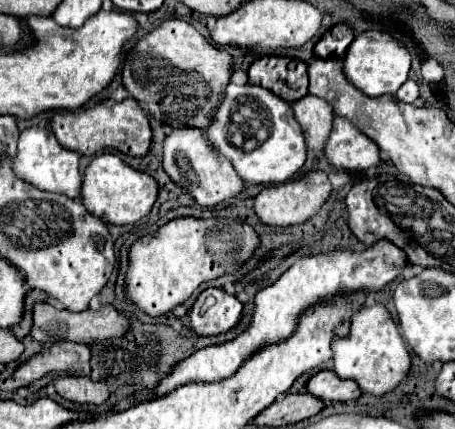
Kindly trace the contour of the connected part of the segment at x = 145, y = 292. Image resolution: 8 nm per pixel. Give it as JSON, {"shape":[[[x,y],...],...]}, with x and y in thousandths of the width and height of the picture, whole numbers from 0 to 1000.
{"shape":[[[389,506],[358,524],[341,548],[319,548],[292,566],[279,627],[279,697],[332,739],[354,739],[407,706],[429,674],[495,636],[516,636],[552,604],[569,576],[560,534],[525,510],[429,510]]]}

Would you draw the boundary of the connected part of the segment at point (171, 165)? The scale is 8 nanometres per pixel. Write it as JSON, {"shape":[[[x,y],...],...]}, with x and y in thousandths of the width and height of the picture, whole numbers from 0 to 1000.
{"shape":[[[380,301],[358,343],[358,394],[363,403],[424,455],[442,483],[473,483],[477,473],[525,455],[538,441],[538,422],[521,408],[503,371],[495,371],[451,319],[442,301]]]}

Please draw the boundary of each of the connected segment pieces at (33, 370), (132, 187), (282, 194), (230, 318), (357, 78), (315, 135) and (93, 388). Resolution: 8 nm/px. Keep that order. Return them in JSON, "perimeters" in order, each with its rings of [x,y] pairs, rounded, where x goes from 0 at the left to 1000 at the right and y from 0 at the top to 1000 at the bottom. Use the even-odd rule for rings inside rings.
{"perimeters":[[[[147,800],[147,814],[116,804],[116,809],[95,809],[90,823],[68,832],[55,851],[46,851],[33,869],[29,883],[42,897],[64,897],[108,869],[160,869],[174,865],[182,846],[196,846],[200,837],[200,814],[196,804],[182,800]]],[[[226,357],[226,361],[213,361],[187,394],[178,464],[182,464],[182,478],[231,520],[279,524],[279,520],[305,515],[332,492],[345,464],[345,422],[332,408],[288,394],[257,361]]],[[[684,399],[666,417],[653,417],[653,422],[644,417],[635,427],[618,427],[618,431],[600,431],[600,436],[578,441],[560,459],[560,497],[587,524],[604,524],[604,529],[662,524],[662,520],[679,515],[688,501],[697,501],[697,492],[723,464],[727,445],[732,445],[732,436],[719,417],[719,403],[714,399]]],[[[451,674],[415,725],[415,744],[433,781],[481,781],[525,758],[534,744],[534,706],[490,674]],[[455,692],[473,692],[473,711],[451,716]]],[[[798,72],[767,105],[758,128],[758,175],[763,184],[798,212],[807,226],[837,226],[846,217],[873,217],[873,207],[895,189],[903,161],[903,128],[873,91],[846,72]]],[[[675,221],[640,249],[648,259],[653,287],[666,296],[675,343],[705,352],[732,296],[732,249],[714,231],[701,231],[692,221]]],[[[147,874],[147,879],[125,879],[116,888],[125,916],[174,944],[222,944],[240,930],[240,907],[231,893],[200,888],[196,879],[169,879],[169,874]]]]}

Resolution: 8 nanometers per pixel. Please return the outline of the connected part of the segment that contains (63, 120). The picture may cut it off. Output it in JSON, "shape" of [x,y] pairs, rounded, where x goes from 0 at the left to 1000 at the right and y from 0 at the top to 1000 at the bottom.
{"shape":[[[288,226],[270,235],[235,231],[204,254],[187,249],[169,259],[130,259],[112,277],[112,305],[143,347],[169,352],[178,361],[209,361],[222,347],[248,343],[288,366],[319,366],[332,347],[332,291],[319,259]]]}

